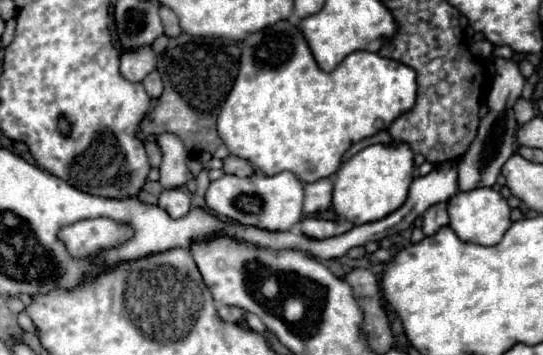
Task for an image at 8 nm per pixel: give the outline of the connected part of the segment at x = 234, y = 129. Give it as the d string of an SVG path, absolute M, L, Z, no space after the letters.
M279 22L279 24L273 24L271 28L263 30L263 32L257 32L255 36L247 36L247 40L243 40L241 44L241 64L239 64L239 74L237 74L237 80L233 84L233 90L229 92L223 108L221 108L221 114L217 118L217 132L223 140L223 144L227 146L229 154L237 156L237 158L243 158L247 162L253 164L253 168L261 170L263 174L267 176L273 176L273 174L279 174L279 172L295 172L299 176L299 180L303 182L315 182L315 180L321 180L321 178L327 178L331 174L337 172L339 164L341 164L341 158L343 154L357 142L365 140L365 138L371 138L375 136L377 132L381 130L387 130L391 120L395 120L397 116L401 116L403 112L411 110L413 104L415 104L415 92L417 92L417 84L415 84L415 70L397 62L397 60L391 60L391 58L383 58L379 54L373 54L373 52L365 52L365 50L359 50L359 52L351 52L349 56L343 58L343 62L333 70L333 72L323 72L317 62L313 60L313 54L303 38L303 34L299 32L297 24L295 22Z

